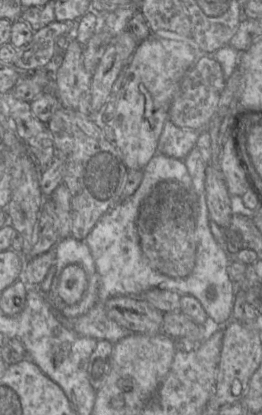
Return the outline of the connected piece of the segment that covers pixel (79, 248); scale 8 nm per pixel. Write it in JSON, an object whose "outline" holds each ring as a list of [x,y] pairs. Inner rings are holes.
{"outline":[[[73,236],[66,237],[56,244],[55,252],[57,269],[51,284],[50,295],[54,307],[62,312],[66,304],[58,295],[58,283],[64,268],[71,264],[80,265],[87,276],[87,288],[91,276],[95,275],[97,270],[90,249],[85,241],[77,240]]]}

